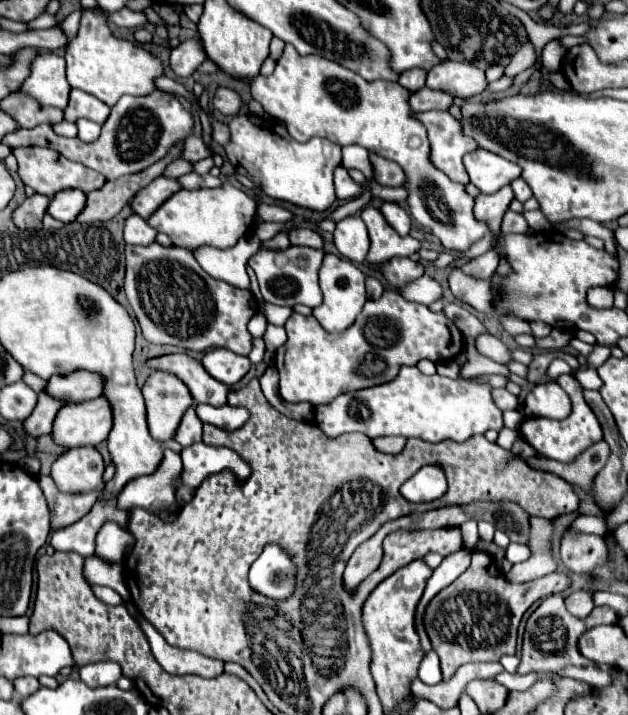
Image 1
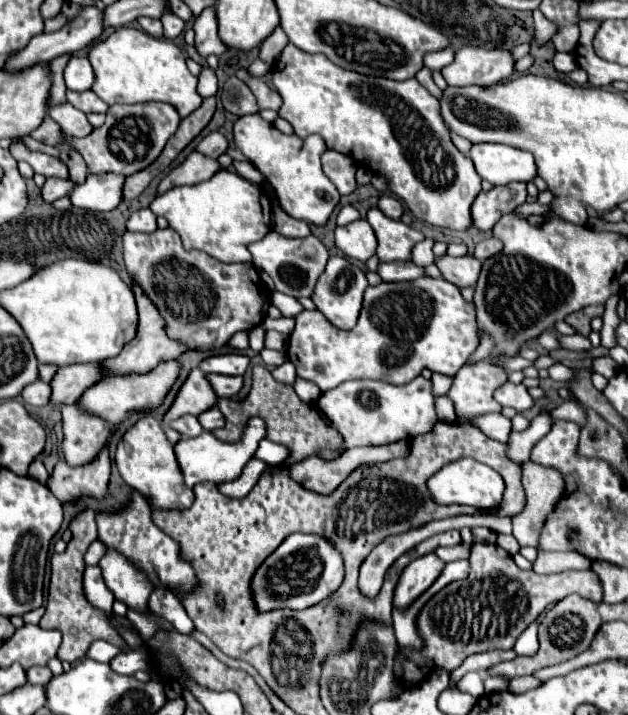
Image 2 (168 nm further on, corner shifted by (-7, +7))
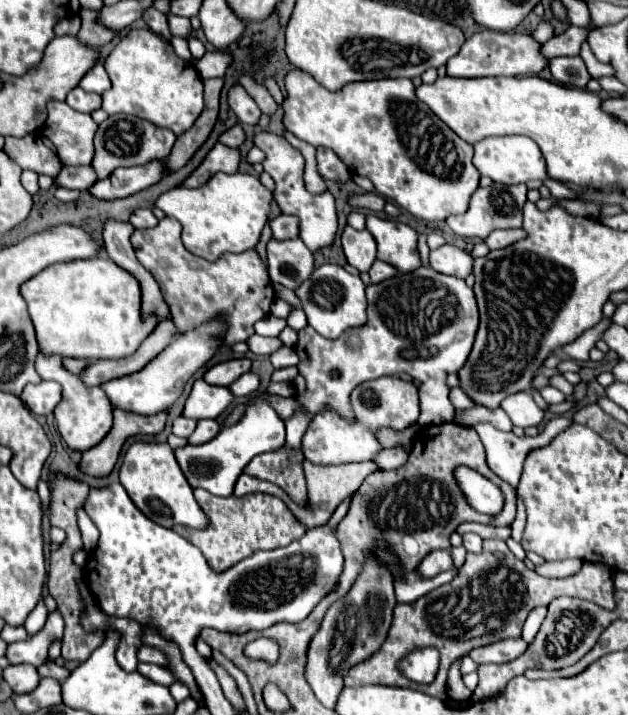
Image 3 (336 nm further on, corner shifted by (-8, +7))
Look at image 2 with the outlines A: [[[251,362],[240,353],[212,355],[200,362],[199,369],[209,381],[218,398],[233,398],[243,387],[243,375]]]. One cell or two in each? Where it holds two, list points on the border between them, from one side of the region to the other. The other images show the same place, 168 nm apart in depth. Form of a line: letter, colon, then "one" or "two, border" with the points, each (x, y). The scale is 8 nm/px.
A: two, border (205, 374), (213, 372), (241, 376)

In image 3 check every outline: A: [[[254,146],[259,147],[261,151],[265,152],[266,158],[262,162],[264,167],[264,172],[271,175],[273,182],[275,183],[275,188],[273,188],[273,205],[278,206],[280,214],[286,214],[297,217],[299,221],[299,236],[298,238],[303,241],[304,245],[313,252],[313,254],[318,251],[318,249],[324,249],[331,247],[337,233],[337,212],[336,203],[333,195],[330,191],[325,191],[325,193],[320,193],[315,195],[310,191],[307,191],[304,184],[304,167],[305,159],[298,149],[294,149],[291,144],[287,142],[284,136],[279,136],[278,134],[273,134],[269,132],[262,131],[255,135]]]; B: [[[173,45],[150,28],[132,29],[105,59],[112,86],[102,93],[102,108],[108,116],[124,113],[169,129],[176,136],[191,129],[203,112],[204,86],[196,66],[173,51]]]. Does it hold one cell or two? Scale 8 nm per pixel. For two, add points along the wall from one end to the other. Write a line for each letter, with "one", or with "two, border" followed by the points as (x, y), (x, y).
A: one
B: one

